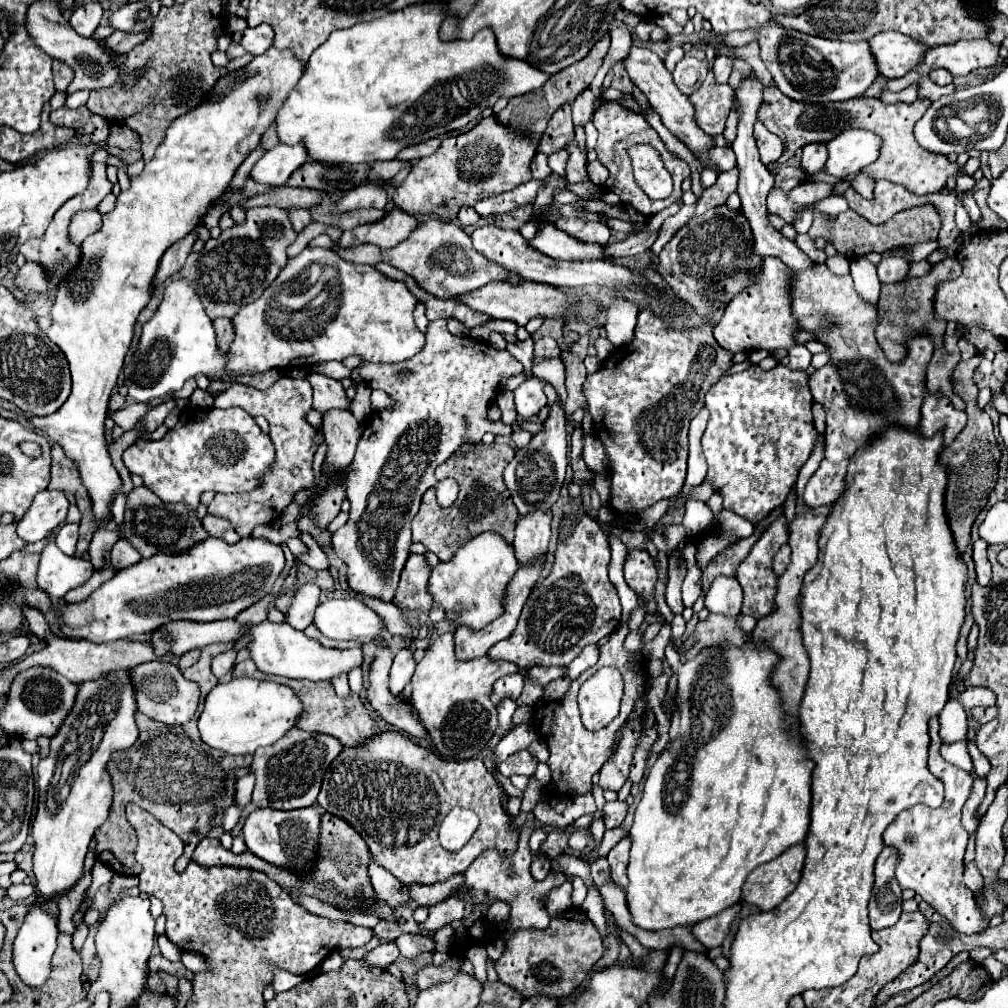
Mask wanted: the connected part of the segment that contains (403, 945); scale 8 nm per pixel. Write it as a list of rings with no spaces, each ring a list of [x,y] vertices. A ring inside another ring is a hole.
[[[402,934],[395,940],[401,956],[415,958],[425,952],[435,952],[435,940],[423,934]]]

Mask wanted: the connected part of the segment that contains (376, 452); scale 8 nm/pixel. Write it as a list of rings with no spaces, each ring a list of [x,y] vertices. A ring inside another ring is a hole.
[[[433,320],[433,322],[429,322],[429,328],[427,328],[425,336],[427,336],[427,342],[425,342],[425,346],[421,348],[421,352],[417,352],[417,354],[415,354],[411,360],[407,360],[407,362],[397,362],[397,364],[361,362],[361,364],[357,366],[357,372],[359,372],[359,376],[361,376],[363,382],[367,382],[371,388],[385,390],[397,404],[395,404],[395,410],[381,410],[381,412],[377,412],[377,416],[379,416],[381,422],[373,422],[373,414],[371,414],[371,418],[363,424],[363,436],[361,436],[361,440],[359,440],[359,448],[357,448],[357,452],[355,452],[355,460],[351,462],[351,466],[349,466],[349,470],[347,470],[347,500],[351,502],[349,522],[347,522],[345,526],[341,526],[341,528],[333,534],[333,538],[331,538],[335,554],[347,564],[349,588],[355,590],[355,592],[363,592],[363,594],[381,598],[381,600],[385,600],[385,602],[391,602],[391,600],[393,600],[395,588],[397,588],[397,582],[399,582],[399,572],[403,570],[403,564],[405,564],[405,560],[407,560],[407,556],[409,556],[409,546],[411,546],[411,520],[415,518],[415,514],[417,514],[417,510],[419,510],[421,496],[425,494],[427,488],[431,488],[431,486],[437,484],[437,480],[435,480],[435,468],[437,468],[439,464],[443,464],[461,444],[465,444],[465,442],[469,442],[469,440],[471,440],[471,442],[481,442],[481,436],[483,436],[485,432],[493,432],[495,436],[499,436],[499,434],[511,434],[511,426],[507,426],[507,424],[503,424],[503,422],[489,422],[489,420],[487,420],[487,410],[489,410],[489,408],[495,404],[495,400],[497,400],[497,394],[499,394],[499,390],[501,390],[501,386],[499,386],[501,380],[507,378],[507,376],[517,376],[517,374],[523,372],[521,362],[517,362],[507,350],[495,350],[489,342],[479,340],[479,338],[473,338],[473,336],[453,336],[453,334],[447,330],[447,320]],[[405,368],[411,370],[413,376],[407,378],[407,380],[399,380],[399,378],[397,378],[397,372],[401,372],[401,370],[405,370]]]

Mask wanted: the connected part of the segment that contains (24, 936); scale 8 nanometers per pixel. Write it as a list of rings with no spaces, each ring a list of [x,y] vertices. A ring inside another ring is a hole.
[[[41,900],[27,914],[13,948],[13,964],[27,986],[39,986],[49,976],[51,956],[57,942],[57,924],[53,916],[41,910]]]

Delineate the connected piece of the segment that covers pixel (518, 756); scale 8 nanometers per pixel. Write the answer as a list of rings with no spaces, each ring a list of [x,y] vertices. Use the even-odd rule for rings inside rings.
[[[519,750],[499,764],[499,772],[503,776],[513,776],[513,774],[531,776],[535,772],[535,766],[537,766],[537,758],[531,756],[527,750]]]

